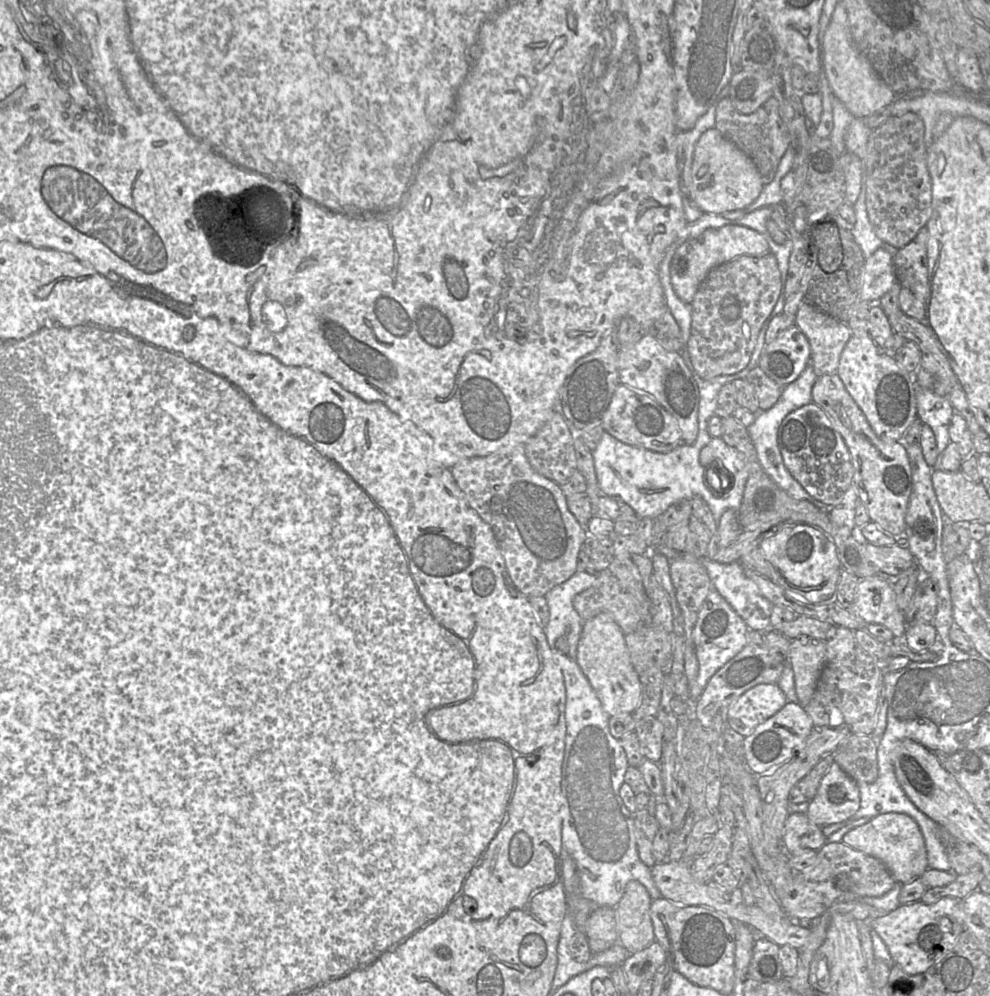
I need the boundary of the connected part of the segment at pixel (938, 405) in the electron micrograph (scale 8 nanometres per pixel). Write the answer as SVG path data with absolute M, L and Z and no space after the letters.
M916 386L917 417L934 432L939 453L950 443L949 425L954 408L947 398Z

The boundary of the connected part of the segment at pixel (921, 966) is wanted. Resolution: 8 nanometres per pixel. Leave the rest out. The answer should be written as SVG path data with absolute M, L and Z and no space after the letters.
M944 897L932 904L900 905L887 915L872 918L870 927L882 938L896 964L910 975L921 974L955 946L963 931L962 900Z

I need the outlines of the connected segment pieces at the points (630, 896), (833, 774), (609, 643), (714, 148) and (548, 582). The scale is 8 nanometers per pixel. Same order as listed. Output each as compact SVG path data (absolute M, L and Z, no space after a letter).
M637 880L630 881L619 903L613 908L617 940L630 954L641 951L655 941L650 917L652 898Z
M837 763L822 778L806 815L820 827L850 820L860 807L858 783Z
M599 613L583 623L577 663L611 717L631 715L641 703L642 688L625 642L625 634L609 613Z
M716 127L708 129L700 136L694 150L690 195L704 213L722 214L744 209L758 198L763 187L752 159Z
M505 446L487 456L460 461L450 469L469 506L491 527L510 581L519 592L530 598L545 596L577 572L578 555L588 532L569 511L560 485L539 474L530 465L524 446Z

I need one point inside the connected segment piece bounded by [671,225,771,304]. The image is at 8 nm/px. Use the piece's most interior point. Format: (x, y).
(693, 260)

